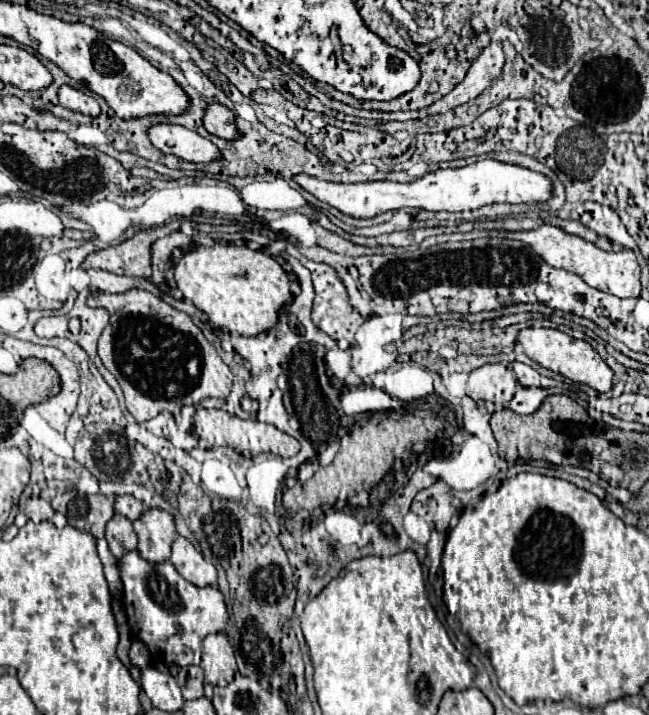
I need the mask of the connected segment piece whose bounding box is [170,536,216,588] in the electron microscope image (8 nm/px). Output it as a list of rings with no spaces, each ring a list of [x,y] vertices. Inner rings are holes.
[[[178,536],[172,544],[172,558],[170,562],[178,570],[178,574],[188,580],[190,584],[204,588],[216,584],[216,568],[214,564],[206,562],[204,556],[182,536]]]

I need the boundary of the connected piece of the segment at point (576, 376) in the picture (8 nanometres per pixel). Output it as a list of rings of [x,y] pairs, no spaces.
[[[524,328],[518,336],[518,342],[524,346],[526,356],[532,358],[534,362],[538,362],[540,366],[544,366],[556,374],[562,374],[578,384],[586,384],[586,386],[594,388],[596,392],[610,392],[614,372],[594,352],[594,348],[588,342],[570,338],[568,334],[564,334],[560,330],[552,330],[552,328]]]

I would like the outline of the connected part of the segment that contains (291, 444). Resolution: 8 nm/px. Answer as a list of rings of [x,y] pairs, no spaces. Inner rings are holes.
[[[241,405],[240,410],[234,412],[236,416],[229,413],[223,410],[198,408],[196,416],[193,417],[194,433],[200,439],[206,440],[208,444],[212,444],[212,446],[230,446],[230,448],[234,448],[236,452],[242,454],[247,459],[253,459],[256,455],[263,452],[271,452],[272,454],[278,454],[278,456],[286,456],[286,458],[298,454],[300,444],[298,444],[296,438],[288,436],[286,432],[280,432],[272,424],[260,424],[258,420],[249,420],[251,419],[250,416],[247,416],[247,413],[242,410]]]

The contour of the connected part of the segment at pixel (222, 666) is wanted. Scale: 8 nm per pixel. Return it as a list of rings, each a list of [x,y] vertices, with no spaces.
[[[224,632],[204,638],[200,668],[204,670],[204,682],[212,686],[226,686],[234,680],[238,671],[235,653]]]

